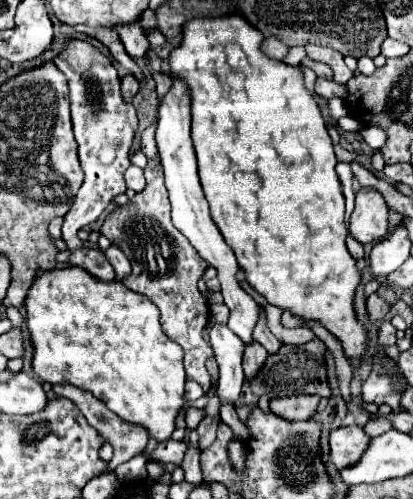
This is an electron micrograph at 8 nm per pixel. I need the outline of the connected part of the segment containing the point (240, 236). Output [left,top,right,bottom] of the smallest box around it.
[169,16,369,368]

